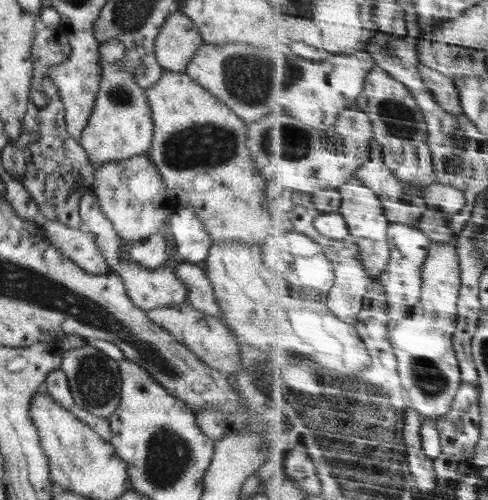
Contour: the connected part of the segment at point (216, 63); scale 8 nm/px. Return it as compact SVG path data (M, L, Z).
M275 43L272 46L251 46L249 44L211 44L199 46L199 50L187 63L184 73L199 83L207 92L224 102L237 116L247 124L257 122L270 112L286 112L301 118L301 122L317 130L331 130L345 110L357 106L358 98L366 89L366 80L370 72L378 66L377 60L369 52L358 54L341 54L331 56L325 61L317 62L301 58L289 46L289 43Z

